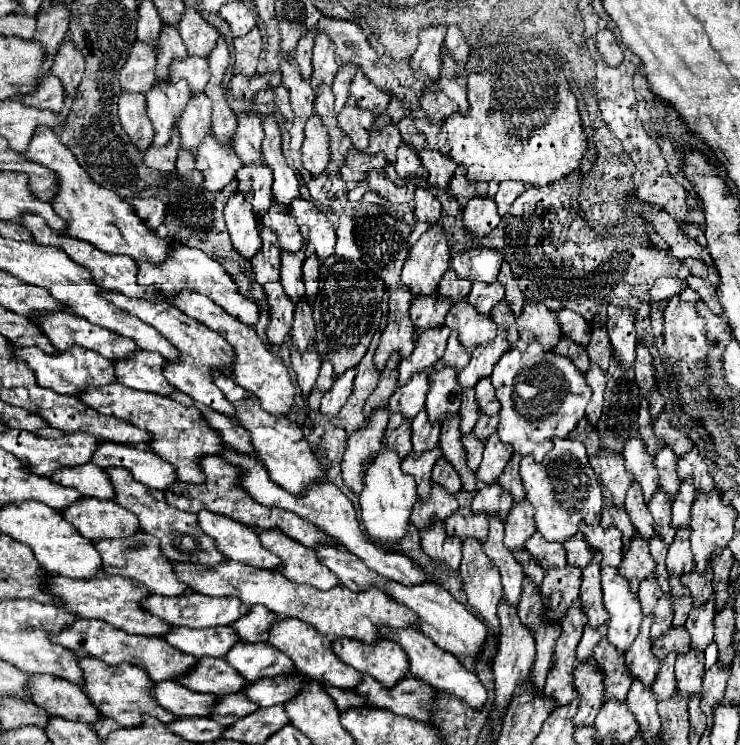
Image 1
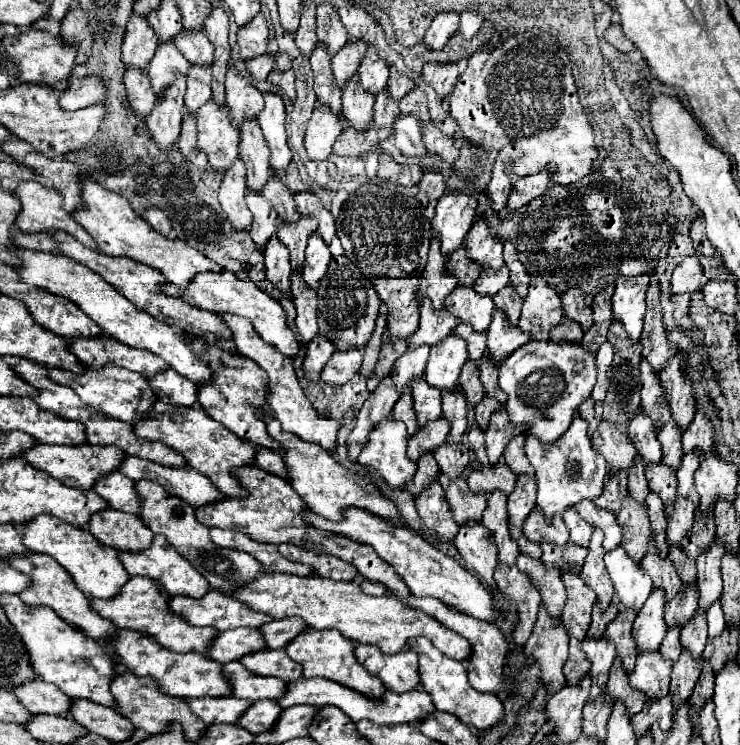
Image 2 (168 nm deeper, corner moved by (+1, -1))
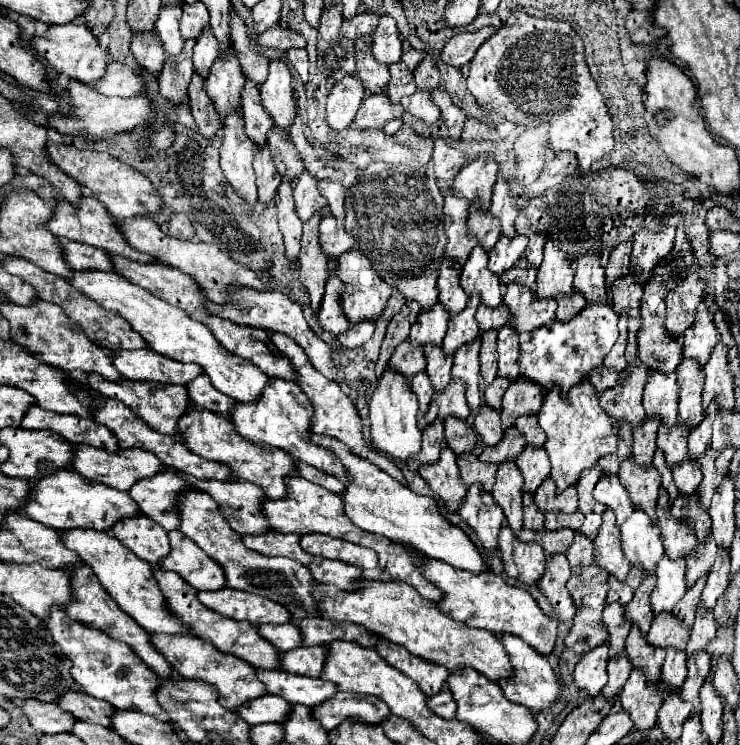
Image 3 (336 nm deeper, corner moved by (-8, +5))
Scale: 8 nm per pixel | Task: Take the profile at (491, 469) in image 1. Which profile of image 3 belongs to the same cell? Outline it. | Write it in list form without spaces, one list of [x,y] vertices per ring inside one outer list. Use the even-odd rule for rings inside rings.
[[[517,378],[509,384],[507,392],[503,394],[501,406],[501,428],[507,430],[515,424],[519,416],[533,416],[539,412],[543,402],[543,390],[529,382],[527,378]]]

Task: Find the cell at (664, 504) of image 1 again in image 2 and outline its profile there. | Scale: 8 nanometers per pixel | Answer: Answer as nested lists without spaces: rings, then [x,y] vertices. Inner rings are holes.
[[[646,464],[646,478],[650,484],[650,490],[654,490],[666,504],[666,510],[672,506],[672,496],[676,494],[676,470],[660,464]]]

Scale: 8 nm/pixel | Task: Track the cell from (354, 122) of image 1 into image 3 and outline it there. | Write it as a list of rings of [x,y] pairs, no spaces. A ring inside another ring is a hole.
[[[361,38],[355,42],[355,74],[369,94],[383,94],[389,84],[389,66],[379,64],[371,54],[371,42]]]

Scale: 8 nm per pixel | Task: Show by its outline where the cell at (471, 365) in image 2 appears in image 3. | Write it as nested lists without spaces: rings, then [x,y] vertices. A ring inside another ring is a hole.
[[[487,330],[481,334],[481,350],[479,350],[479,362],[481,362],[481,376],[487,384],[491,384],[497,376],[497,330]]]

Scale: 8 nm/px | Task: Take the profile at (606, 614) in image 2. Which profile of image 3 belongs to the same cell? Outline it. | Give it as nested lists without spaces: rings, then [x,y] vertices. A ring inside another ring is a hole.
[[[609,578],[609,594],[607,594],[607,604],[617,602],[617,604],[627,604],[633,598],[633,590],[615,578]]]

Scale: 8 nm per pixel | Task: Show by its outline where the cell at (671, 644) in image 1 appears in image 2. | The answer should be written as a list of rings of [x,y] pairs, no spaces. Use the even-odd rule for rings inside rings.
[[[686,584],[670,602],[666,602],[666,624],[684,626],[684,620],[688,620],[688,616],[692,616],[696,608],[698,608],[696,584]]]

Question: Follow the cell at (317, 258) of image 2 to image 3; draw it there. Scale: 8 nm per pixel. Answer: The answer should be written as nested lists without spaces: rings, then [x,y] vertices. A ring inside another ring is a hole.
[[[325,216],[319,224],[319,244],[329,258],[337,258],[353,246],[353,236],[345,232],[343,224],[333,216]]]

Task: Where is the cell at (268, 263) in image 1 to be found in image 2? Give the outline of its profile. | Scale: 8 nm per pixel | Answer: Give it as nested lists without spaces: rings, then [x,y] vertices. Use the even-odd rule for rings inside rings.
[[[248,190],[246,192],[246,202],[248,202],[248,208],[250,212],[254,214],[254,222],[252,222],[252,228],[250,228],[250,236],[252,240],[264,248],[264,244],[268,244],[270,236],[276,232],[276,210],[272,208],[272,204],[262,196],[262,192],[254,192],[254,190]]]

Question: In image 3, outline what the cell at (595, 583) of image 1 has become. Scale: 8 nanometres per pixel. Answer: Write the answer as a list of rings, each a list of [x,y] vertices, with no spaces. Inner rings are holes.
[[[605,510],[603,514],[603,524],[599,528],[599,534],[595,538],[595,564],[601,566],[601,570],[609,572],[617,580],[625,580],[629,572],[629,562],[625,560],[621,552],[621,542],[619,542],[619,528],[615,526],[615,514],[613,510]]]

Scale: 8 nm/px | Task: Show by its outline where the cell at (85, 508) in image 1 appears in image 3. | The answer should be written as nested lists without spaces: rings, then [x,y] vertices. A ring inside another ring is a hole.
[[[145,514],[137,518],[125,518],[125,522],[115,522],[111,532],[123,542],[123,546],[133,550],[149,564],[159,562],[169,552],[169,538],[165,528],[157,526],[157,522],[151,518],[145,518]]]

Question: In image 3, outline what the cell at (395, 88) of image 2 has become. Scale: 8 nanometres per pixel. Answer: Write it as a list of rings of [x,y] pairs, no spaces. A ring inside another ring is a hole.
[[[403,42],[403,58],[401,58],[401,62],[405,62],[405,64],[409,66],[409,72],[413,72],[413,70],[421,64],[423,56],[425,56],[425,52],[413,50],[413,48],[409,46],[409,42]]]

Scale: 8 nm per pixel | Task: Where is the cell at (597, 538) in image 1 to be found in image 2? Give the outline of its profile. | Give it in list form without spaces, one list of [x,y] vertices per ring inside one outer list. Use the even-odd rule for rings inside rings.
[[[582,500],[578,504],[578,512],[580,512],[580,516],[584,516],[584,520],[588,520],[588,524],[604,530],[604,534],[606,534],[604,550],[612,550],[620,544],[622,528],[620,528],[616,516],[612,516],[612,512],[604,510],[604,508],[596,508],[592,500]]]

